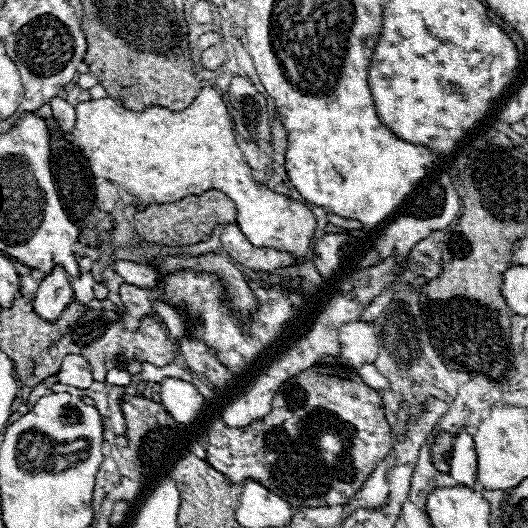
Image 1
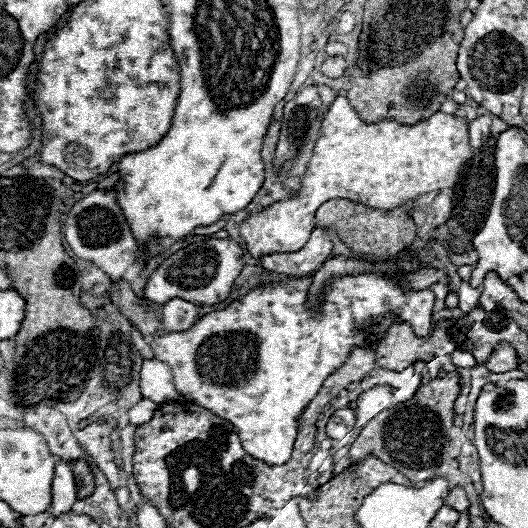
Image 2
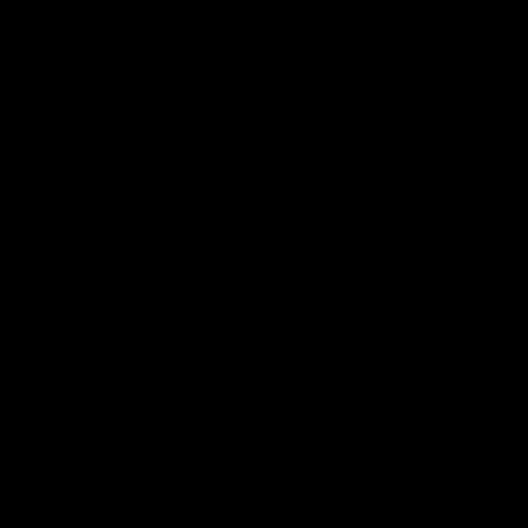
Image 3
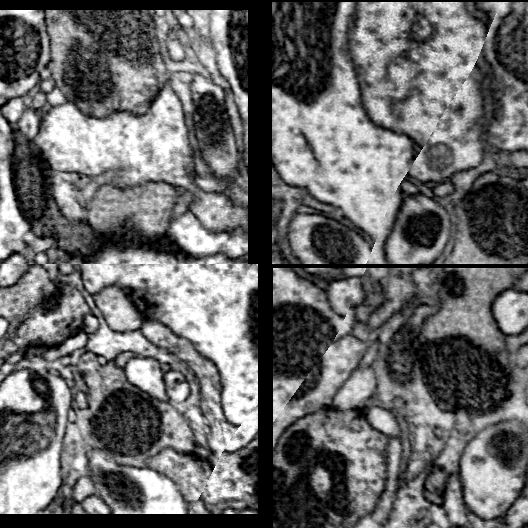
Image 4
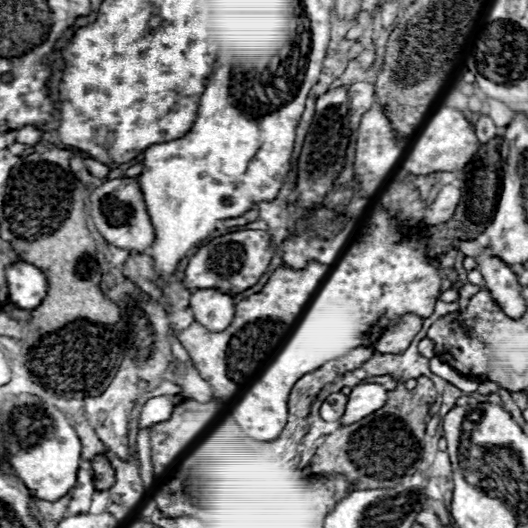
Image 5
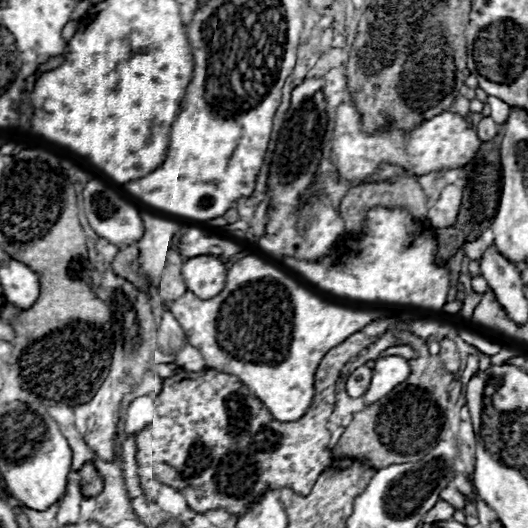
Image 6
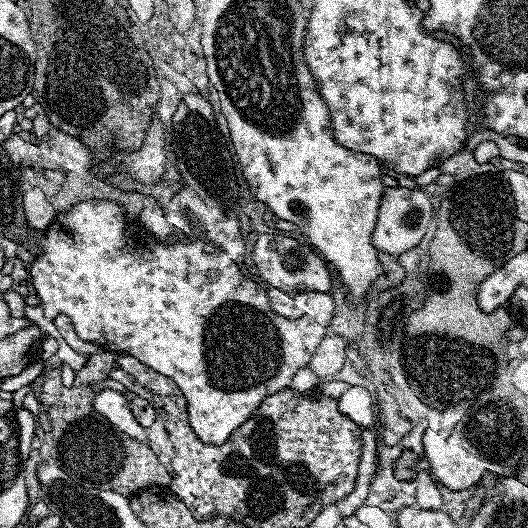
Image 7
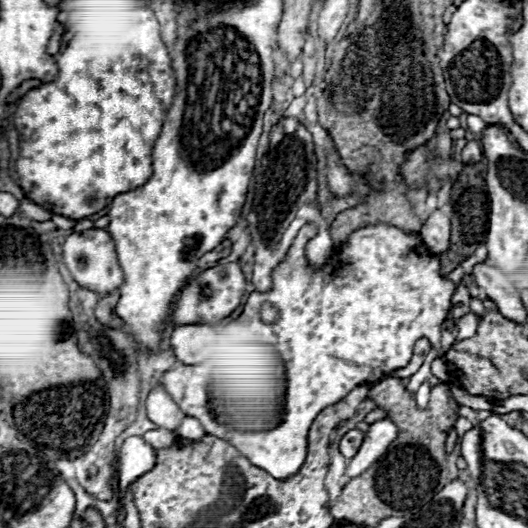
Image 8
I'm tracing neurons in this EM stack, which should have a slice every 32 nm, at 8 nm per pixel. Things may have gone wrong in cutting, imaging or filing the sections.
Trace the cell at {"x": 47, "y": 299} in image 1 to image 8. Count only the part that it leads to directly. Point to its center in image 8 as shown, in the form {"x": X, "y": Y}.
{"x": 499, "y": 287}

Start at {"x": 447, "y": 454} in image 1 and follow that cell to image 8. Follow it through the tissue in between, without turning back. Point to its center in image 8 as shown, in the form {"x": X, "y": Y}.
{"x": 94, "y": 524}

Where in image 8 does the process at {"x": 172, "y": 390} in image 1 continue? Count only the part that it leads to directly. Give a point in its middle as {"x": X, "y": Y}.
{"x": 381, "y": 434}

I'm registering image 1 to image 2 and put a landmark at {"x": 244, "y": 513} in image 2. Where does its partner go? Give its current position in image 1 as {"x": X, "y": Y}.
{"x": 275, "y": 480}

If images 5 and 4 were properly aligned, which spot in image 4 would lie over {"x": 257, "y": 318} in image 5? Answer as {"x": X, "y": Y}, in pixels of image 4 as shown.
{"x": 303, "y": 302}

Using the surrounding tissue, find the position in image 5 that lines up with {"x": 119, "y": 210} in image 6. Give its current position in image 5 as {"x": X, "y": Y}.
{"x": 127, "y": 214}

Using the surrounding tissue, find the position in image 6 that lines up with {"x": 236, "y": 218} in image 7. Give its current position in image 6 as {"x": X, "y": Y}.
{"x": 265, "y": 213}

